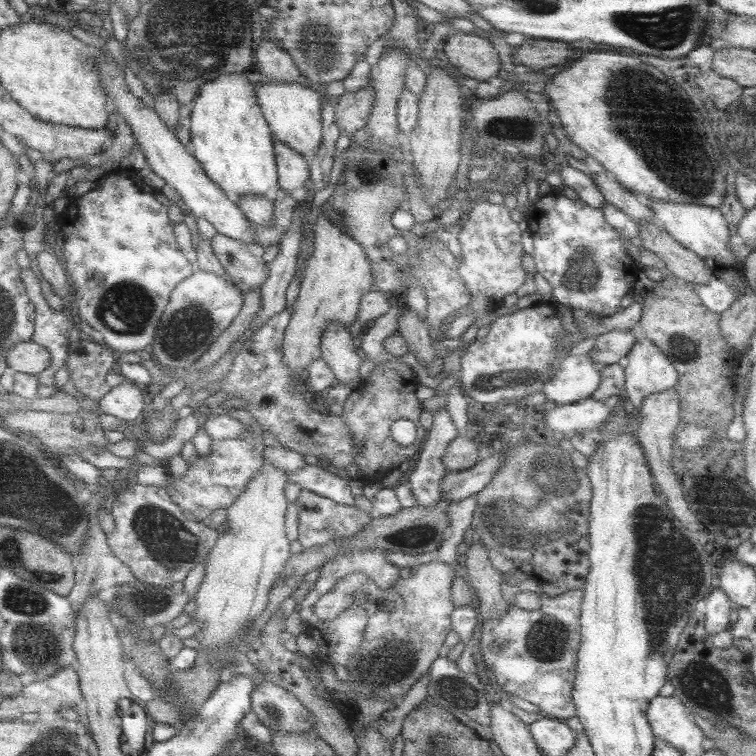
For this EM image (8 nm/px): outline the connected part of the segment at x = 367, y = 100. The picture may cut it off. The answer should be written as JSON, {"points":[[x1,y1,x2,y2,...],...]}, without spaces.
{"points":[[375,88,359,92,345,92,337,98,337,124,343,132,367,128,369,116,375,106]]}

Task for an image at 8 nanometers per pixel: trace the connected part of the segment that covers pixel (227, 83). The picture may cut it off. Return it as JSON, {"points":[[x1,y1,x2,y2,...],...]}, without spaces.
{"points":[[229,74,215,78,215,82,209,82,201,88,189,118,195,156,203,164,207,176,215,180,221,190,241,206,251,224,271,226,277,200,265,194,271,188,281,186,275,150,277,138,269,126,269,120,265,118,259,96,255,96,255,76]]}

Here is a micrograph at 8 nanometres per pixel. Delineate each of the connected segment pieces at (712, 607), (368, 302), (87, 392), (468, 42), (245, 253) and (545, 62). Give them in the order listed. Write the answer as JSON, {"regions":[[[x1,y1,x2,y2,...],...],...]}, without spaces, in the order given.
{"regions":[[[715,590,705,598,705,632,709,636,715,636,723,630,727,630,729,624,729,614,735,610,733,602,725,596,723,590]],[[371,290,363,302,361,302,361,312,359,312,359,318,355,324,351,324,351,332,355,336,355,340,361,340,365,330,377,320,381,318,383,314,387,314,391,310,391,298,379,290]],[[81,340,71,346,71,356,67,360,67,370,71,384,91,402,101,402,113,388,105,382,107,372,111,372,117,354,101,342]],[[453,32,443,48,447,60,463,74,477,82,497,82,501,60,489,38,465,32]],[[217,232,217,236,211,238,213,250,223,262,229,278,239,284,239,288,249,294,253,290,259,290,269,280,269,264,261,256,255,256,251,252,251,246,247,242,229,238]],[[525,40,521,46,513,48,513,62,523,64,527,70,543,70,549,66,559,66,575,60,573,50,563,42,551,40]]]}

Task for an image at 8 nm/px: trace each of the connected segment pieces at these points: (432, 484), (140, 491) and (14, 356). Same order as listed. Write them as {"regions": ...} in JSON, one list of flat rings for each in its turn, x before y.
{"regions":[[[447,408,437,410,435,414,433,430,427,432,427,438,423,442,423,450,419,454,419,462,411,468,411,490,417,496,419,506,433,508,441,504,443,500,443,488,441,482,447,476,447,470,443,466,443,456,449,448,449,444,459,438,457,426,453,424,453,418]],[[129,486,111,502,111,514,117,522,115,532,109,534,111,552,133,570,139,582,151,586,171,588,175,582,183,582,211,554,215,544,213,532,183,518,181,506,173,502,167,488]],[[21,342,9,352,9,366,11,372,27,372,27,374,41,374,53,364,53,354,37,344,37,342]]]}

